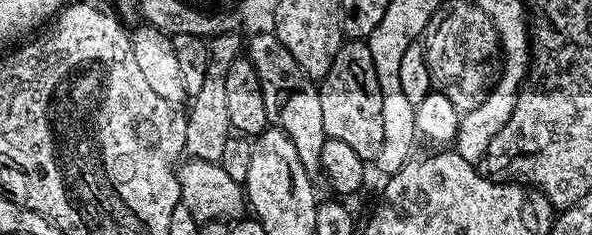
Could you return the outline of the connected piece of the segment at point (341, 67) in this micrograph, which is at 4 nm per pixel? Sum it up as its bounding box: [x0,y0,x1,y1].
[318,41,385,161]

